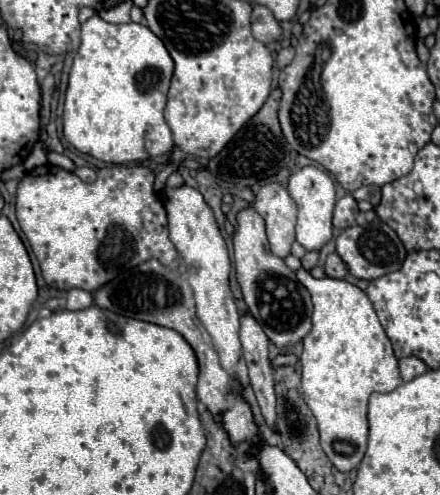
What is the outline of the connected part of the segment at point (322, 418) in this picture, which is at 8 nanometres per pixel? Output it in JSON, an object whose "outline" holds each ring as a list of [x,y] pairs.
{"outline":[[[299,269],[297,279],[309,289],[311,299],[313,299],[313,329],[311,333],[303,339],[303,355],[301,355],[301,369],[303,369],[303,395],[305,403],[313,411],[317,419],[317,427],[321,433],[321,447],[327,453],[329,461],[339,469],[339,471],[351,471],[359,469],[359,463],[365,457],[367,451],[367,401],[369,395],[379,391],[387,393],[393,391],[397,385],[403,385],[401,369],[399,369],[399,359],[393,353],[393,347],[389,343],[389,337],[385,335],[375,309],[367,297],[365,291],[355,287],[353,283],[345,279],[333,279],[333,277],[323,277],[315,279],[311,277],[309,271]]]}

